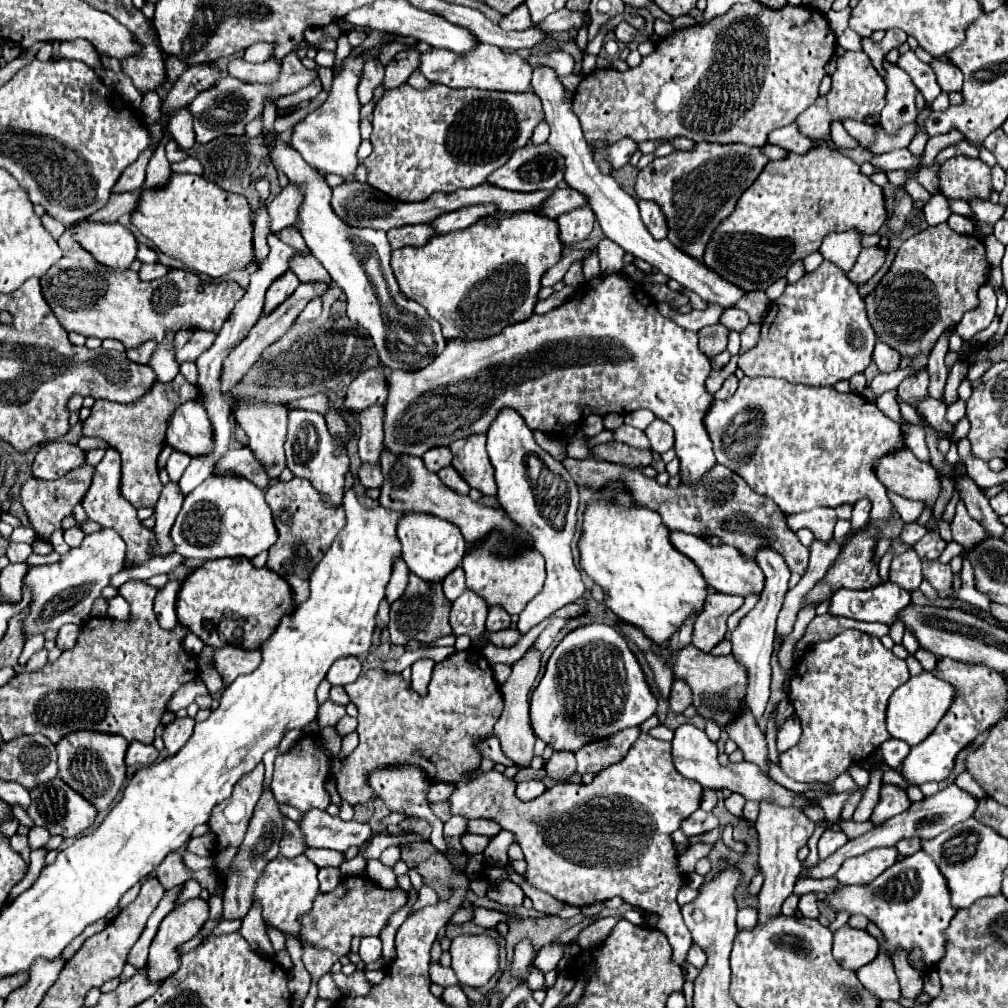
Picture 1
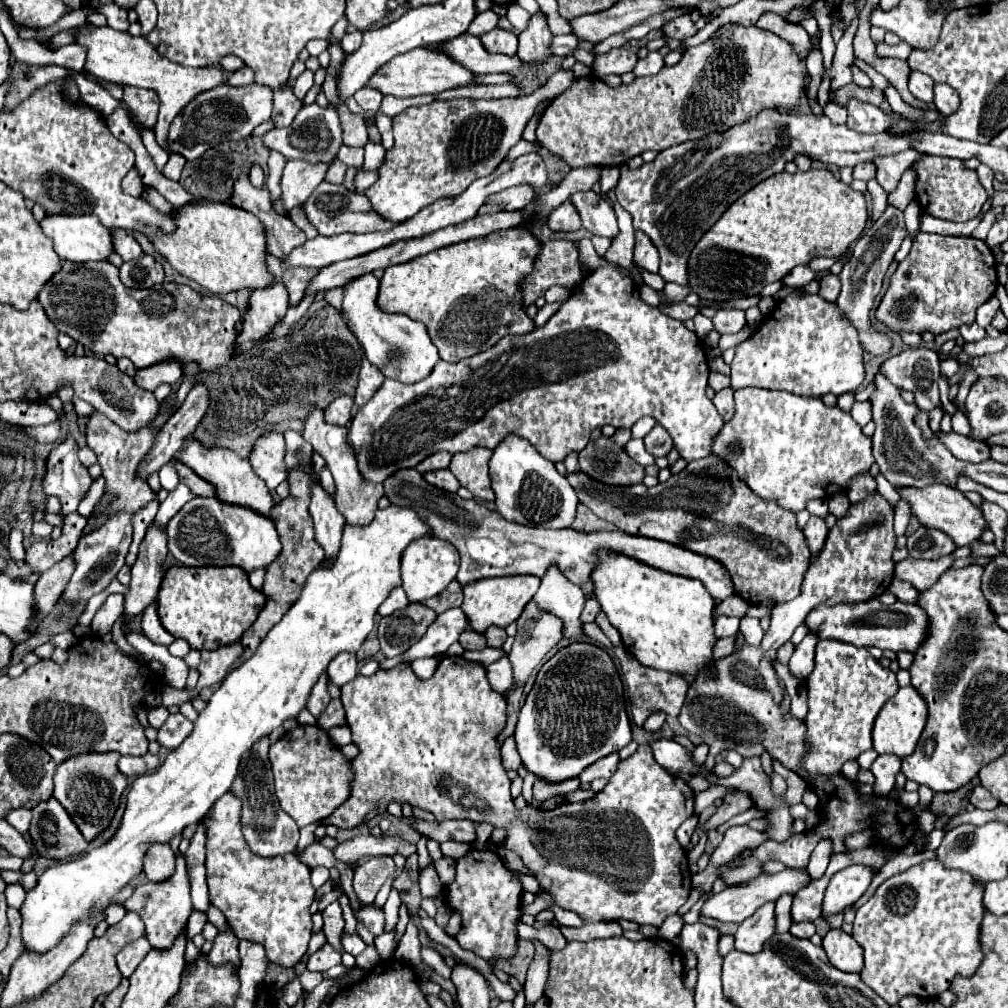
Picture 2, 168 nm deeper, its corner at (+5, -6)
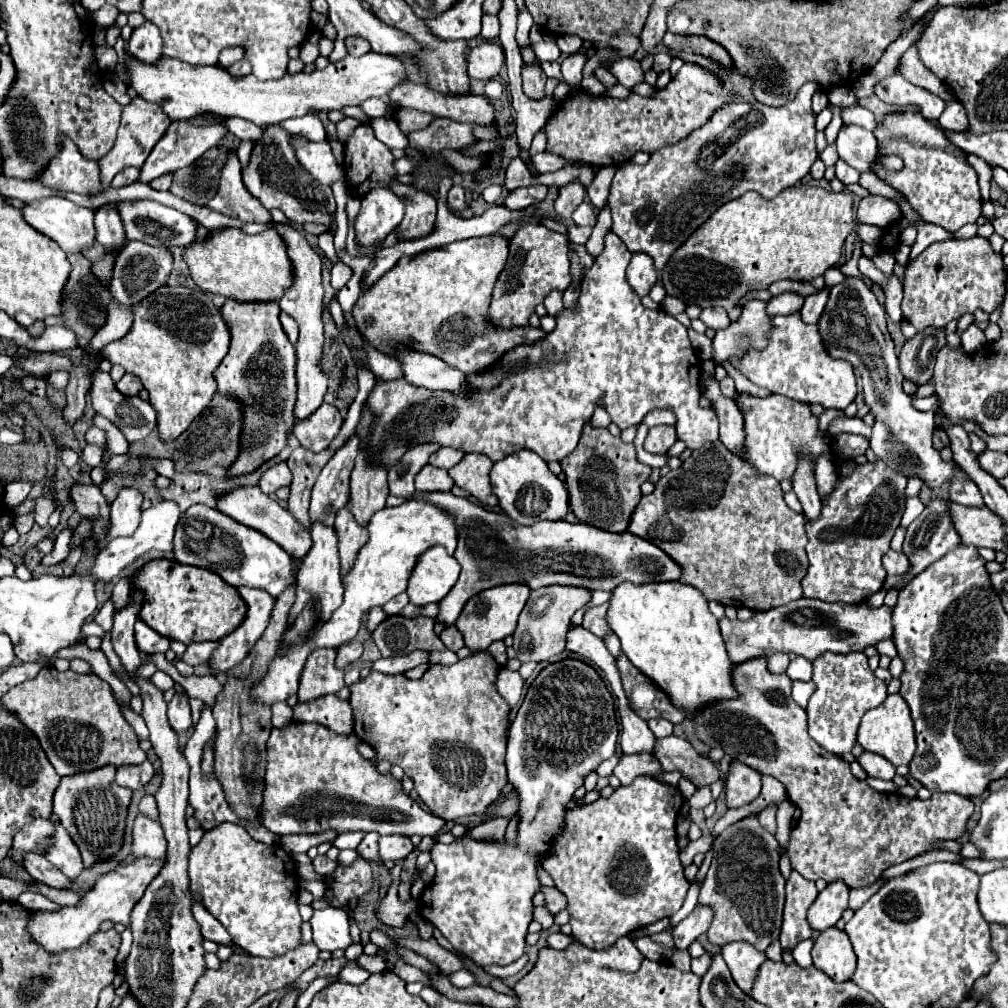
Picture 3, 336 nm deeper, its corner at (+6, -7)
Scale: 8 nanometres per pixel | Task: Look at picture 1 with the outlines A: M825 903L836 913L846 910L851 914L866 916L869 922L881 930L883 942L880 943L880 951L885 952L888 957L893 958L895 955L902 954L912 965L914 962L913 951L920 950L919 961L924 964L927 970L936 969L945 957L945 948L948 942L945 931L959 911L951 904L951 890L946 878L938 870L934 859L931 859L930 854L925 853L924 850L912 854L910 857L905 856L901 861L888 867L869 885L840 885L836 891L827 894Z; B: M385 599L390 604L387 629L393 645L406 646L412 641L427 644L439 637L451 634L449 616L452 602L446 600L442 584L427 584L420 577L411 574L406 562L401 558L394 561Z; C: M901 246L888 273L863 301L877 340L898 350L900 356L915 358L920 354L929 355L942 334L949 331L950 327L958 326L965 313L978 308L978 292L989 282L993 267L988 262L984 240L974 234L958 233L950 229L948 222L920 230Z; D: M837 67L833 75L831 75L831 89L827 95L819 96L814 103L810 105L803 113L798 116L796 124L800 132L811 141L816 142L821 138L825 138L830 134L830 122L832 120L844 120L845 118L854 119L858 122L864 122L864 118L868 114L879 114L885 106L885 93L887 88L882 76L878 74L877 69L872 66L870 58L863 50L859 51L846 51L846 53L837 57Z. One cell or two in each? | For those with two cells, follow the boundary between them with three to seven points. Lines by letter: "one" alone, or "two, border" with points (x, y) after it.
A: one
B: two, border (410, 573), (403, 595), (390, 604)
C: one
D: one

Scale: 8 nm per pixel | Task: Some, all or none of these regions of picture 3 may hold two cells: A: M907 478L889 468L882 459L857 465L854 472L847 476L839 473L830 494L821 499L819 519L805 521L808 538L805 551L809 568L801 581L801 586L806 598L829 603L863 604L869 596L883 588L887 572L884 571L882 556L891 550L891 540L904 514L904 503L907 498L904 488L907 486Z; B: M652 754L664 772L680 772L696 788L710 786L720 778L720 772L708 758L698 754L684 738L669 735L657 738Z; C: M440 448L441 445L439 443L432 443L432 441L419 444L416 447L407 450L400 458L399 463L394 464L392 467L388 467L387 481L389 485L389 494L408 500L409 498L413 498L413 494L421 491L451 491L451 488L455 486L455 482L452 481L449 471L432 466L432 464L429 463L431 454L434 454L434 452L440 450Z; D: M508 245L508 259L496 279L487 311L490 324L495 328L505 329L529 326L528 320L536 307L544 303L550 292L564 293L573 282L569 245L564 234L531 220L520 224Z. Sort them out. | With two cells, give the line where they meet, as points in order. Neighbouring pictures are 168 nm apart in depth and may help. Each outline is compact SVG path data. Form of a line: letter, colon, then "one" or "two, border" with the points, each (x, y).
A: one
B: one
C: two, border (428, 463), (414, 476), (415, 492)
D: one

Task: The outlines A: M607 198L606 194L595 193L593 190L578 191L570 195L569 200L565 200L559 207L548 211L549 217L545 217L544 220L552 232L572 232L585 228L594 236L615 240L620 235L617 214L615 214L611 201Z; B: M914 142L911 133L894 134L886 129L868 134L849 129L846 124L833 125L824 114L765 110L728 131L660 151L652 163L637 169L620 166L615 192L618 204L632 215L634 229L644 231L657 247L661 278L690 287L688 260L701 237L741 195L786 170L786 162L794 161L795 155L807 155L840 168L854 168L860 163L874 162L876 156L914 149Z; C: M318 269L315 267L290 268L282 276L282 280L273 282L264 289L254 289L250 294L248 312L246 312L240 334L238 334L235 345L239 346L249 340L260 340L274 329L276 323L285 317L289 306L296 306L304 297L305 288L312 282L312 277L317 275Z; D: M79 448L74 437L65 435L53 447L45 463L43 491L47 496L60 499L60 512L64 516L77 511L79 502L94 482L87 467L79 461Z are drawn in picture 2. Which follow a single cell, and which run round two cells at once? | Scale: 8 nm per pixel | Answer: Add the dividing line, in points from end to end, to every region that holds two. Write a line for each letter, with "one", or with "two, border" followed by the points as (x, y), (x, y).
A: two, border (570, 199), (579, 216), (582, 227)
B: one
C: two, border (282, 280), (288, 292), (288, 303), (290, 305)
D: one

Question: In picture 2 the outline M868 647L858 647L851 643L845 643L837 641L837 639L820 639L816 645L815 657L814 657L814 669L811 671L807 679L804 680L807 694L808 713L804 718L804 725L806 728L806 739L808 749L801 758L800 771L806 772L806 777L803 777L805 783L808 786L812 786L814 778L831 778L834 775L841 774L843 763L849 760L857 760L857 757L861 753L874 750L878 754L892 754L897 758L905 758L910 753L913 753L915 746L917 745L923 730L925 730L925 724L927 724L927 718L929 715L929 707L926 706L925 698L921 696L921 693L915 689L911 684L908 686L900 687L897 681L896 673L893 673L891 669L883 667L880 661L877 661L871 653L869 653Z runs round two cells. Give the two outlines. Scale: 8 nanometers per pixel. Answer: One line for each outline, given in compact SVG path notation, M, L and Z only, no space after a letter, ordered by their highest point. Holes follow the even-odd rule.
M820 639L816 645L814 669L804 680L807 694L808 713L804 718L808 749L801 758L800 771L806 772L803 777L808 786L812 786L814 778L831 778L841 774L843 763L857 760L861 753L873 750L872 732L875 720L881 708L892 699L900 689L896 673L883 667L868 647L858 647L837 639Z
M911 684L900 687L896 695L889 699L888 703L879 711L877 720L873 726L872 741L873 750L878 754L892 754L897 758L905 758L913 753L923 730L927 724L929 707L925 698Z

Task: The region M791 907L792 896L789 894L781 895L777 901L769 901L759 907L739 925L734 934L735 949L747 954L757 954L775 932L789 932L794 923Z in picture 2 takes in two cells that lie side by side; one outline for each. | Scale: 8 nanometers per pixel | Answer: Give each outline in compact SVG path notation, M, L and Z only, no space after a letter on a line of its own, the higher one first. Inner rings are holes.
M784 894L774 902L776 903L776 932L789 932L792 923L794 923L791 918L792 896Z
M769 901L759 907L739 925L735 937L735 949L747 954L757 954L776 932L776 903Z

